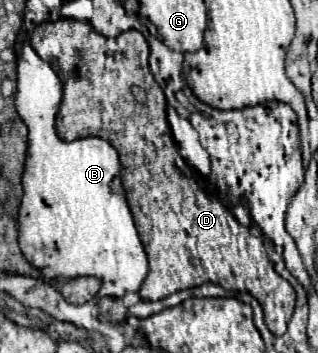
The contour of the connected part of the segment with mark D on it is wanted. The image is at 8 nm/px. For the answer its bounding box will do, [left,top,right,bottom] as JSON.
[30,19,296,336]

